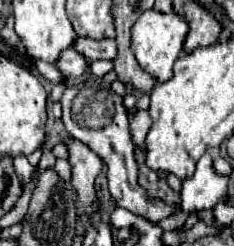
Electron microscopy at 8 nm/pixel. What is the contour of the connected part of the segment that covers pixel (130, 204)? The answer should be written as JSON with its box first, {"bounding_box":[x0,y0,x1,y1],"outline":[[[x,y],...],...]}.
{"bounding_box":[60,79,176,221],"outline":[[[86,79],[82,83],[66,85],[64,95],[60,99],[62,105],[62,123],[66,131],[78,139],[84,141],[94,153],[100,153],[102,161],[108,167],[108,187],[112,193],[112,199],[118,203],[118,207],[124,207],[136,215],[142,215],[150,221],[160,221],[170,215],[174,215],[176,207],[166,205],[158,199],[150,199],[146,191],[138,185],[138,165],[134,159],[134,143],[128,129],[128,111],[122,103],[122,97],[116,95],[110,85],[106,85],[100,79]]]}

